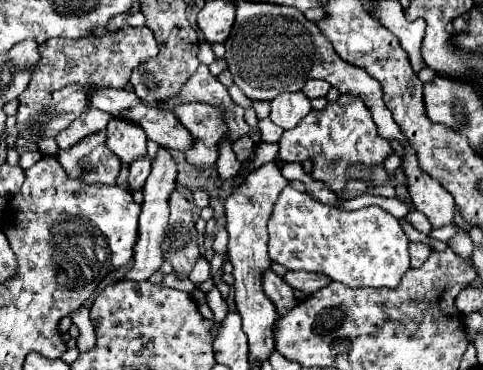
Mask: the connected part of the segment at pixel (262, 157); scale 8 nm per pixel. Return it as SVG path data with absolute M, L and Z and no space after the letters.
M260 143L258 149L256 149L256 155L254 155L254 161L252 161L250 169L260 167L266 161L274 161L276 155L278 155L278 143Z

